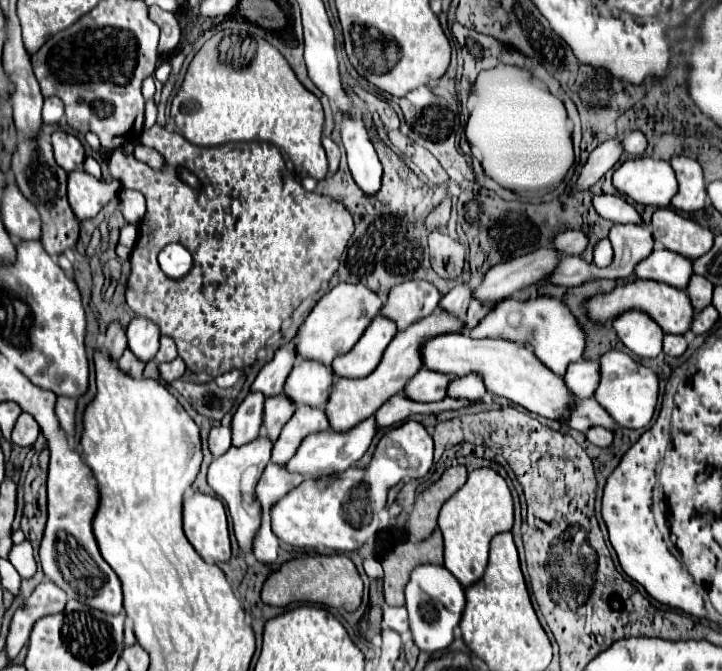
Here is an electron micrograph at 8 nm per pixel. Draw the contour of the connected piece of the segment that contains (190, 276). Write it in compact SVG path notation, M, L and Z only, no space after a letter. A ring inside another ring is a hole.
M153 125L151 129L143 131L141 143L147 145L147 147L155 147L155 149L167 159L167 165L165 165L163 169L155 171L155 169L147 167L145 163L137 161L133 155L125 155L123 149L115 149L115 151L109 153L109 171L111 171L111 175L113 175L113 177L119 177L121 187L125 187L125 189L137 189L137 191L141 191L141 193L145 195L145 199L147 199L147 213L145 213L145 217L143 217L141 223L139 223L139 239L137 239L137 243L135 243L135 247L133 247L133 253L131 253L131 275L129 275L129 281L127 281L127 303L129 303L129 307L131 307L137 315L147 317L149 321L155 321L155 325L159 327L161 335L167 335L167 337L171 337L171 339L175 341L181 359L185 361L187 369L191 369L195 375L217 377L217 375L221 375L221 373L225 373L225 371L231 371L231 369L245 369L245 367L249 367L249 365L257 359L257 351L259 351L261 347L265 347L267 339L281 329L281 323L283 323L285 319L289 319L291 313L299 307L299 303L313 293L313 287L319 289L321 283L327 283L327 281L335 275L335 271L337 271L337 267L339 267L339 261L341 261L341 255L343 255L343 251L345 251L345 247L347 247L347 241L351 239L351 235L353 235L353 231L355 231L353 217L351 217L351 213L347 211L347 207L345 207L343 203L339 203L339 201L335 201L335 199L331 199L331 197L325 197L325 195L309 193L309 191L303 189L303 185L301 185L297 179L289 177L289 175L287 175L287 169L285 169L285 161L283 161L283 157L281 157L281 151L279 151L275 145L271 145L271 143L259 143L259 141L255 141L255 143L227 143L227 145L221 145L215 155L211 155L211 153L205 153L205 151L199 149L199 147L193 147L193 145L191 145L189 141L185 141L179 133L169 133L169 131L167 131L165 127L161 127L161 125ZM229 147L235 147L235 159L233 159L233 157L229 159L229 153L227 153ZM179 167L187 167L191 173L195 173L195 175L199 177L203 189L201 189L201 191L191 189L191 187L177 175L177 169L179 169ZM171 241L179 241L179 243L181 243L183 247L187 247L187 249L191 251L191 255L193 255L193 269L191 269L185 277L181 277L181 279L169 279L169 277L161 271L161 267L159 267L159 263L157 263L159 251L161 251L167 243L171 243Z

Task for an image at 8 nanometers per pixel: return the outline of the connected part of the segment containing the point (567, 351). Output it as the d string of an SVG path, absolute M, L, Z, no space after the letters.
M537 295L527 301L517 299L503 299L497 303L481 321L477 327L469 331L471 337L483 339L483 337L499 337L507 339L519 345L529 345L535 349L535 355L553 371L559 375L565 375L567 365L573 361L579 361L585 353L585 331L577 323L575 315L569 311L569 307L549 295Z

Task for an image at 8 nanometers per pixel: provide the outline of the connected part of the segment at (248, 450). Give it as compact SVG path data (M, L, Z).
M263 435L239 449L229 447L227 453L213 459L213 463L209 465L209 473L207 473L207 481L211 489L215 491L219 499L225 501L229 509L235 537L239 541L239 547L247 555L251 553L251 537L255 537L255 529L259 529L259 501L255 501L255 481L259 481L263 469L267 467L271 459L271 447L273 447L271 441L267 441L267 437Z

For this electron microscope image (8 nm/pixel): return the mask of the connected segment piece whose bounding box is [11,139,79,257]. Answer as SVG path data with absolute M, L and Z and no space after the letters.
M39 139L35 143L19 141L17 151L13 155L11 171L15 175L19 191L37 207L37 211L41 215L43 249L51 257L57 257L57 255L65 253L67 249L73 249L79 239L79 221L67 203L67 173L63 169L59 169L59 165L55 163L51 143L45 139Z

